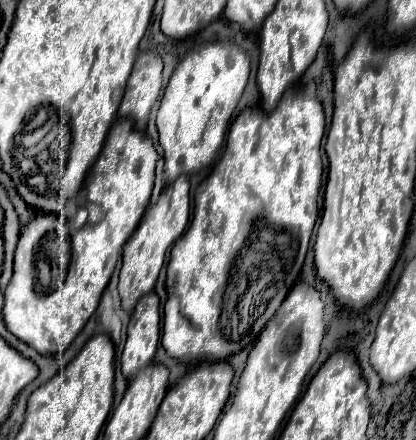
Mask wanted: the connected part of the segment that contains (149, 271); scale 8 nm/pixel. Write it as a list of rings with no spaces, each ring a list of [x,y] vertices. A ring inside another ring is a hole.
[[[180,176],[172,186],[168,186],[160,194],[158,202],[146,210],[136,232],[130,236],[130,240],[124,246],[118,292],[122,298],[122,308],[128,314],[134,312],[134,304],[138,302],[140,296],[154,290],[154,284],[156,284],[158,274],[162,270],[166,252],[186,230],[188,218],[190,218],[190,182],[188,182],[188,176]]]

